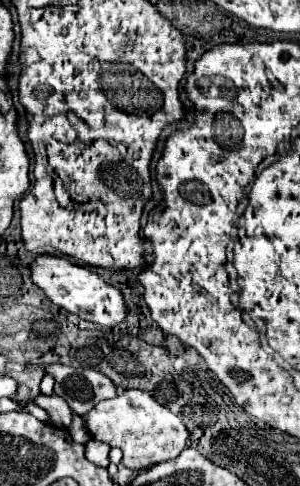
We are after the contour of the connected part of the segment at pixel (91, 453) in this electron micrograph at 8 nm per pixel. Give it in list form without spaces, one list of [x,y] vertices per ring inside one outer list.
[[[91,438],[85,445],[85,456],[90,462],[107,468],[110,464],[110,449],[111,447],[109,445]]]

